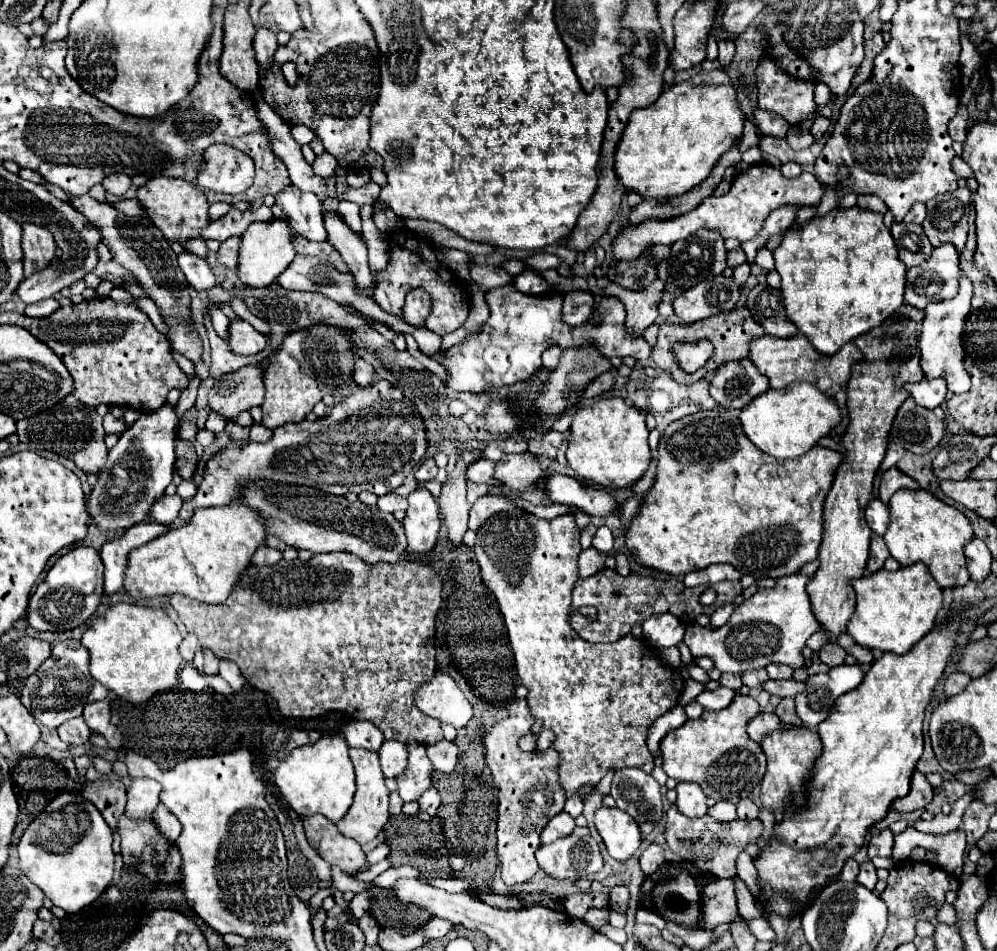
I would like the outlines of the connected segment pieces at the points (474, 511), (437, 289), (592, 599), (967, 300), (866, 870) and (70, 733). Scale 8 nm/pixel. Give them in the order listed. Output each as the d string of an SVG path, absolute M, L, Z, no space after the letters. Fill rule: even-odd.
M485 494L481 496L469 512L469 528L471 530L479 530L493 514L497 512L507 512L517 508L511 500L507 500L505 496L495 496L495 494Z
M403 228L397 234L391 236L391 252L389 252L389 264L383 272L377 274L377 282L379 286L375 288L375 302L389 314L399 314L403 300L407 296L407 292L411 290L425 290L431 300L433 300L433 314L427 318L427 328L439 336L445 336L453 330L457 330L459 326L463 326L467 312L469 312L469 294L459 286L459 282L437 262L435 252L429 246L429 240L425 240L423 236Z
M603 568L597 574L593 574L589 578L581 578L575 584L575 590L573 590L573 606L575 606L575 610L571 612L571 626L575 626L579 636L583 640L587 640L587 642L617 642L619 638L629 634L635 624L643 624L651 614L673 612L677 618L681 618L683 622L689 624L689 622L695 620L697 614L701 614L701 612L713 614L725 602L733 602L735 596L741 594L741 590L743 590L739 580L723 580L723 582L717 582L717 584L713 584L709 588L713 588L717 592L717 600L711 606L703 606L699 602L699 596L707 590L707 586L687 588L679 578L671 580L671 582L663 582L663 580L655 580L651 576L641 576L641 574L619 576L611 568ZM609 586L611 586L611 592L609 592ZM579 606L597 608L597 616L593 620L585 618L583 614L577 612Z
M961 276L961 288L959 294L953 300L947 302L937 302L937 304L929 304L925 308L925 322L921 328L921 336L919 338L919 350L921 350L921 370L925 374L927 380L933 378L943 378L947 382L947 390L951 394L963 394L969 390L971 380L969 374L963 368L963 322L967 318L967 314L971 312L971 296L973 296L973 288L971 282ZM923 342L923 344L921 344Z
M865 862L861 864L861 870L859 870L859 876L857 876L857 882L869 890L875 890L875 884L877 884L877 874L875 874L875 866L871 862Z
M77 716L77 718L71 718L71 720L63 722L57 730L59 730L59 738L65 740L67 744L71 744L71 746L85 744L91 736L91 730L89 730L87 722L83 720L83 716Z

